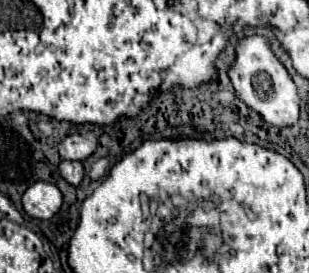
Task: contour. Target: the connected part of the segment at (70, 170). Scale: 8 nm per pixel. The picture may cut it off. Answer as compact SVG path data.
M62 161L60 163L60 173L74 187L78 187L84 179L84 167L82 167L82 163L76 163L76 161Z

